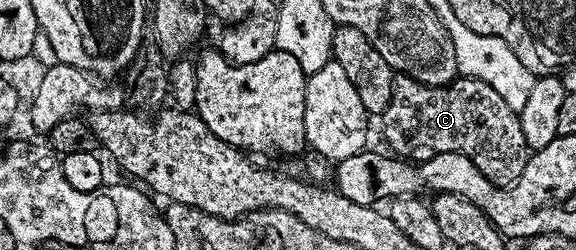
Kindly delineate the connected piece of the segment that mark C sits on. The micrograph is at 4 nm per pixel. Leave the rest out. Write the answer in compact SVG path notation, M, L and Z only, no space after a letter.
M398 75L393 82L391 104L381 115L383 132L388 144L396 155L404 156L410 161L426 162L444 152L459 151L463 155L472 157L474 164L497 186L512 186L523 176L523 168L527 166L533 151L527 140L523 140L523 128L518 111L513 110L491 88L491 84L483 84L483 80L458 77L446 87L431 87L405 75Z

